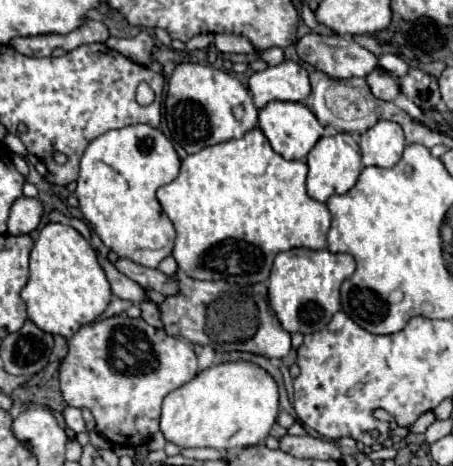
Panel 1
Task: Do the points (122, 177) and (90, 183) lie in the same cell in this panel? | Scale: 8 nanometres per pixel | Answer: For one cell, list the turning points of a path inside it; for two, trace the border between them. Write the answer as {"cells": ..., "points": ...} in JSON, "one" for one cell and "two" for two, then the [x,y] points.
{"cells":"one","points":[[109,187]]}

